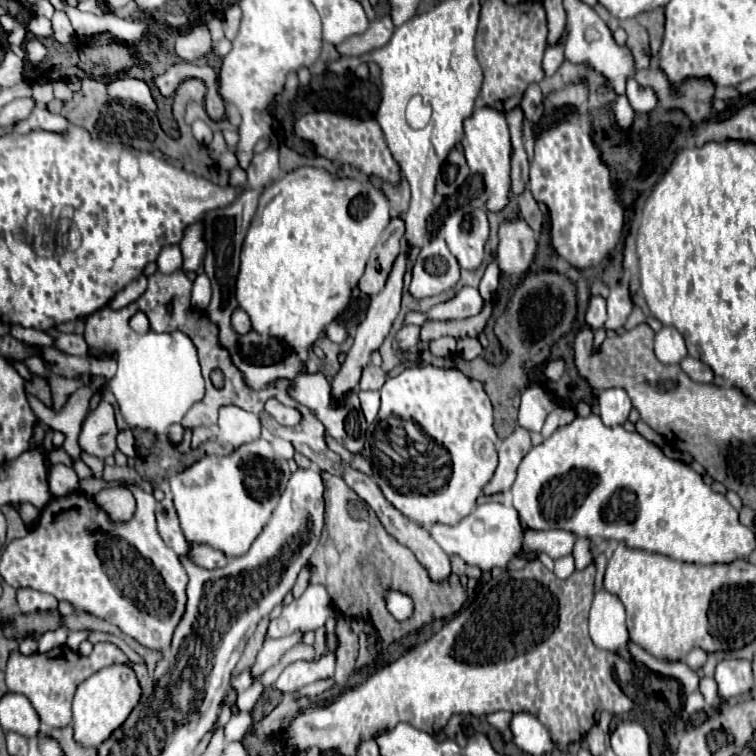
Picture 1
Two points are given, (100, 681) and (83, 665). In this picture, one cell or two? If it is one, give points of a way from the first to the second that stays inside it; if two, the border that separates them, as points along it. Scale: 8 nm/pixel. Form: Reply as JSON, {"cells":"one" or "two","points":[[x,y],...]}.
{"cells":"two","points":[[72,725],[72,701],[79,684],[87,680],[95,672],[101,670],[101,668],[127,663]]}

